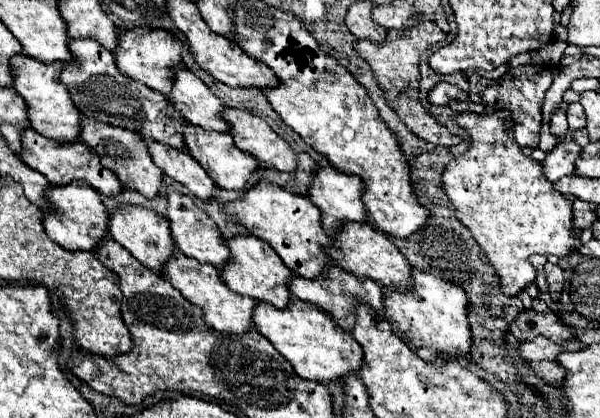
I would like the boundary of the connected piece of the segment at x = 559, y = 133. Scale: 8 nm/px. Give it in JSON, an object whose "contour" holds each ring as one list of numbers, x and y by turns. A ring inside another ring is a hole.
{"contour":[[558,109,558,111,552,115,550,133,554,135,556,141,560,141,562,137,566,137,566,133,568,133,568,123,566,123,566,113,564,113,562,109]]}

